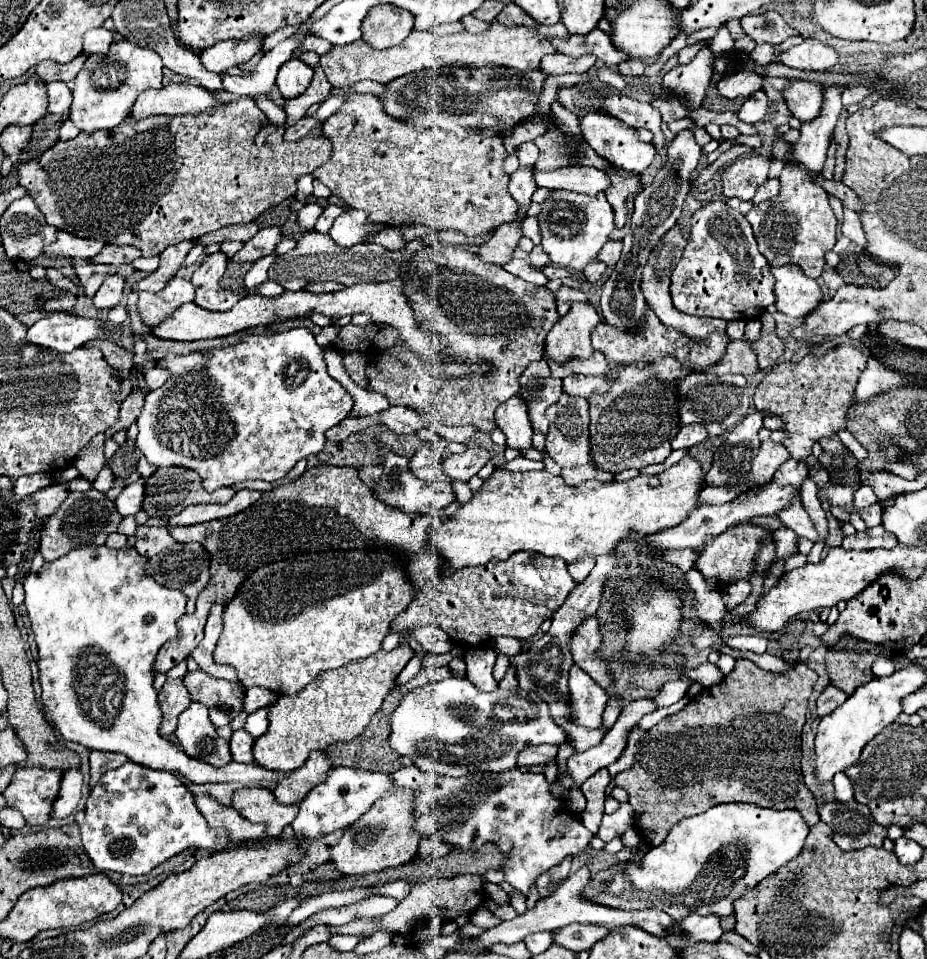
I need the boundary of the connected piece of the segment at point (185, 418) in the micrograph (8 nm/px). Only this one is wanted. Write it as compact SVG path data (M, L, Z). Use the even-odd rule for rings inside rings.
M293 328L293 330L281 332L281 334L245 336L237 344L223 346L223 348L213 348L209 352L193 352L189 356L169 354L169 358L157 362L157 366L169 368L171 370L171 378L159 392L149 394L145 398L143 410L141 410L139 418L137 418L137 424L139 424L137 446L143 450L147 462L157 466L157 468L161 468L161 466L181 466L181 468L187 468L187 470L195 470L201 476L203 488L207 492L213 492L213 490L223 488L223 486L233 486L233 484L243 482L243 480L265 480L265 482L281 480L299 460L307 458L309 454L319 454L323 450L325 442L327 442L325 440L325 430L329 430L335 424L339 424L353 410L351 394L347 394L347 390L337 380L333 380L327 374L325 360L323 360L323 348L315 342L315 336L307 328Z

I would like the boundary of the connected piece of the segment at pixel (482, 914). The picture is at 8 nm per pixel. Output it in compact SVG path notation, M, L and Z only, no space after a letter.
M479 908L471 915L471 923L480 928L490 928L502 922L492 912L486 908Z

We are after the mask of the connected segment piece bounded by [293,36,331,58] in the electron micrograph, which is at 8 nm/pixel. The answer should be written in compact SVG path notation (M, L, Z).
M307 36L307 40L301 44L299 52L295 52L293 56L299 58L303 52L317 52L317 54L325 54L331 48L331 44L327 44L327 40L323 38L315 38L315 36Z

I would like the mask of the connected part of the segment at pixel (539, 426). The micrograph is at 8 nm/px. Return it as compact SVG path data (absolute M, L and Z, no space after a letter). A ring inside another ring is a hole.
M539 360L527 366L527 370L521 376L521 390L519 394L525 398L529 406L529 418L533 424L533 430L539 434L547 434L549 420L545 418L545 412L551 404L555 404L563 390L561 390L561 380L551 378L549 366Z

